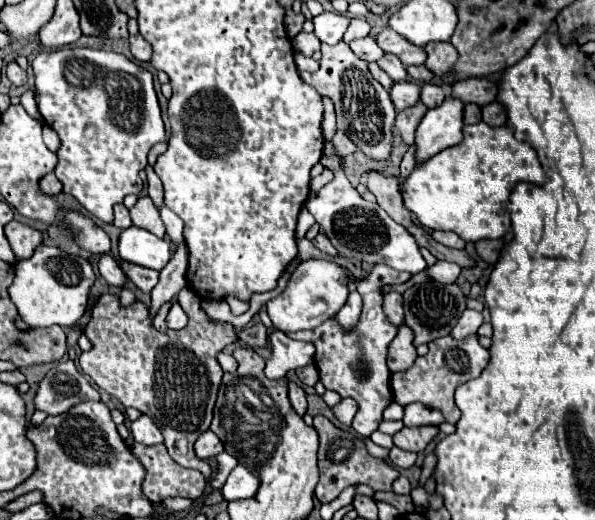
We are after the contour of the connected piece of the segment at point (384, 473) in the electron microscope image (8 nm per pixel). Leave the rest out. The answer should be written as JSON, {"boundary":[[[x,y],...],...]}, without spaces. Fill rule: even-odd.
{"boundary":[[[314,416],[314,428],[320,436],[320,448],[318,448],[318,468],[320,468],[320,482],[316,486],[316,498],[320,502],[330,502],[340,496],[340,492],[354,484],[366,484],[374,492],[390,492],[392,482],[400,476],[394,466],[380,458],[372,458],[366,452],[366,446],[362,438],[356,432],[340,430],[324,416]]]}

